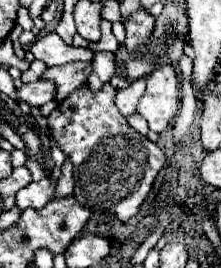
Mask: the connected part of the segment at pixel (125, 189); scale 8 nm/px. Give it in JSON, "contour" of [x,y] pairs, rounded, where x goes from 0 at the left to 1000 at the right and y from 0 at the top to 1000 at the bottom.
{"contour":[[[471,313],[443,336],[443,366],[398,321],[371,321],[353,328],[353,358],[299,366],[235,410],[235,425],[217,433],[217,485],[253,545],[335,612],[335,739],[434,799],[507,806],[543,828],[579,828],[624,799],[624,784],[661,754],[715,642],[751,612],[751,582],[697,530],[679,530],[661,507],[615,493],[570,455],[570,440],[534,418],[516,388],[516,366],[525,366],[525,328],[507,328],[498,313]]]}

